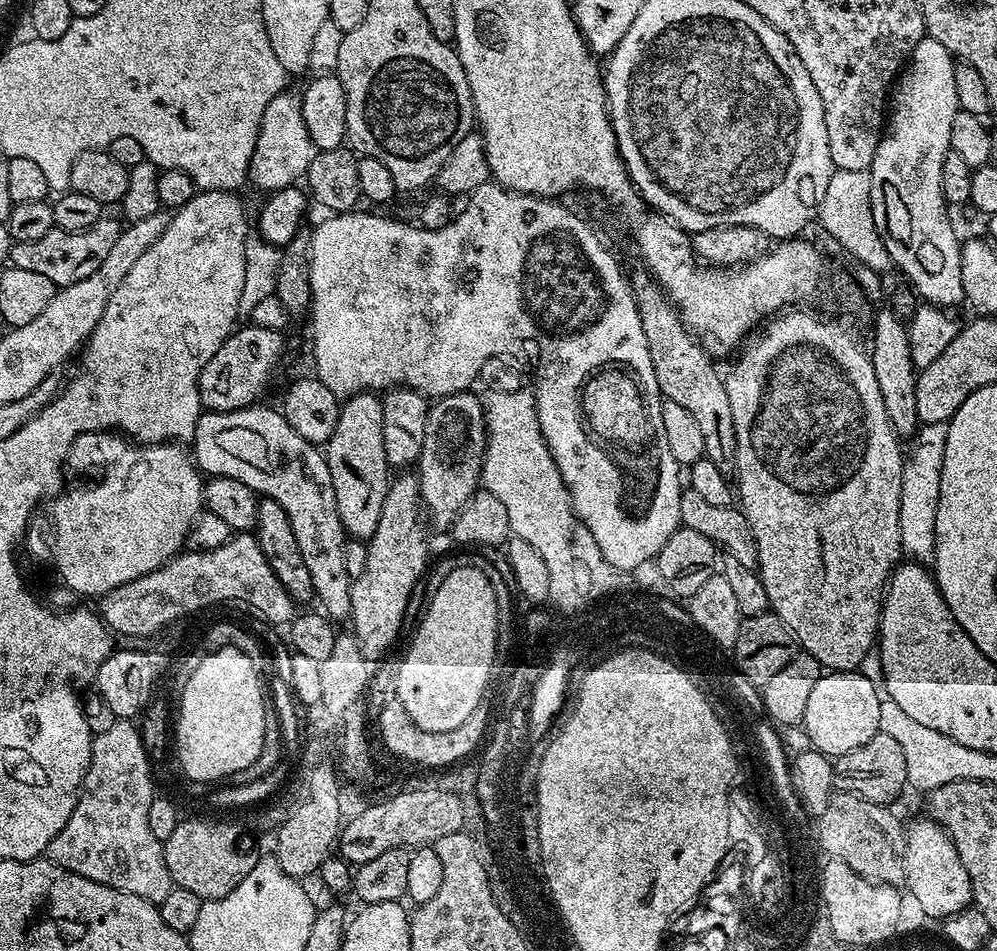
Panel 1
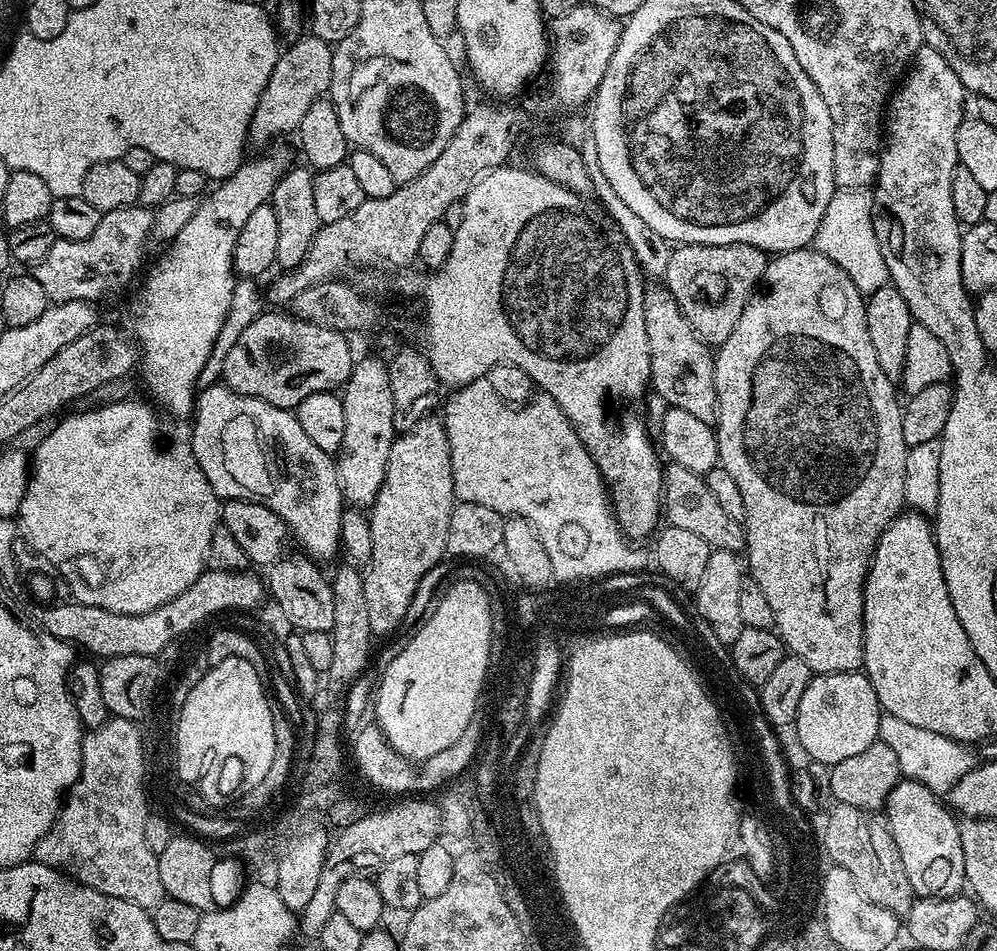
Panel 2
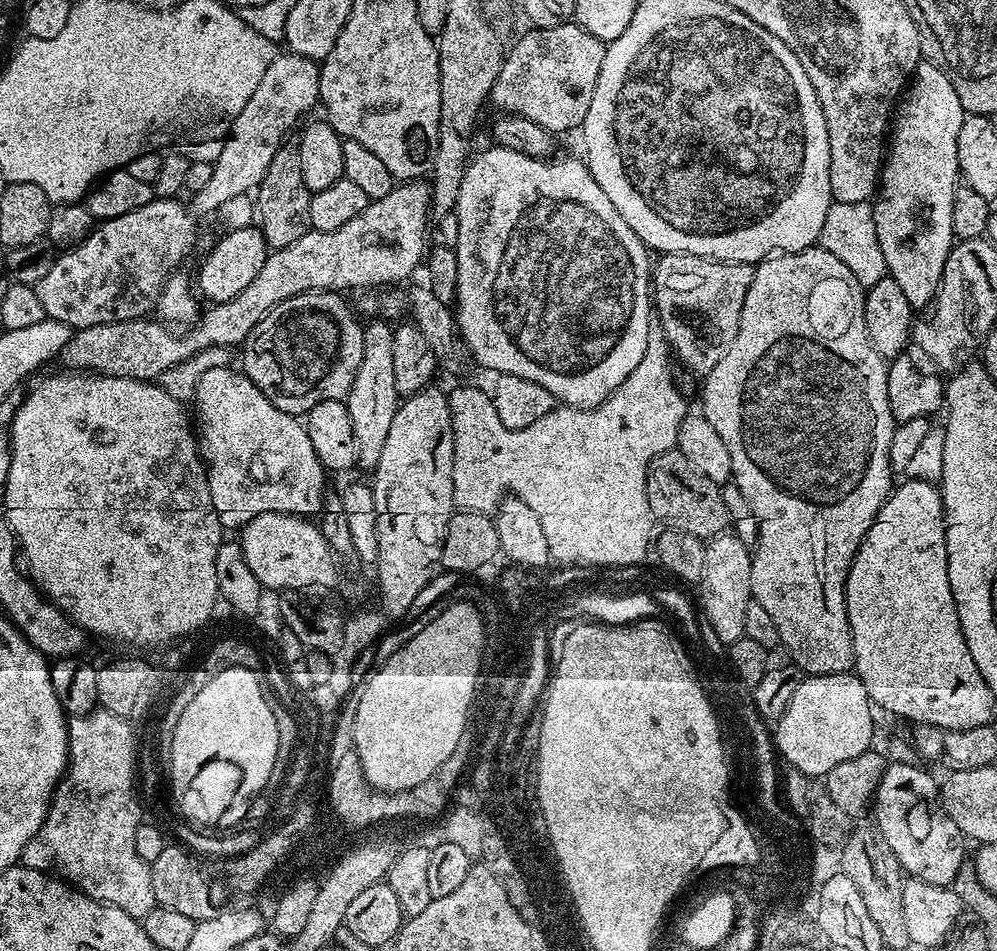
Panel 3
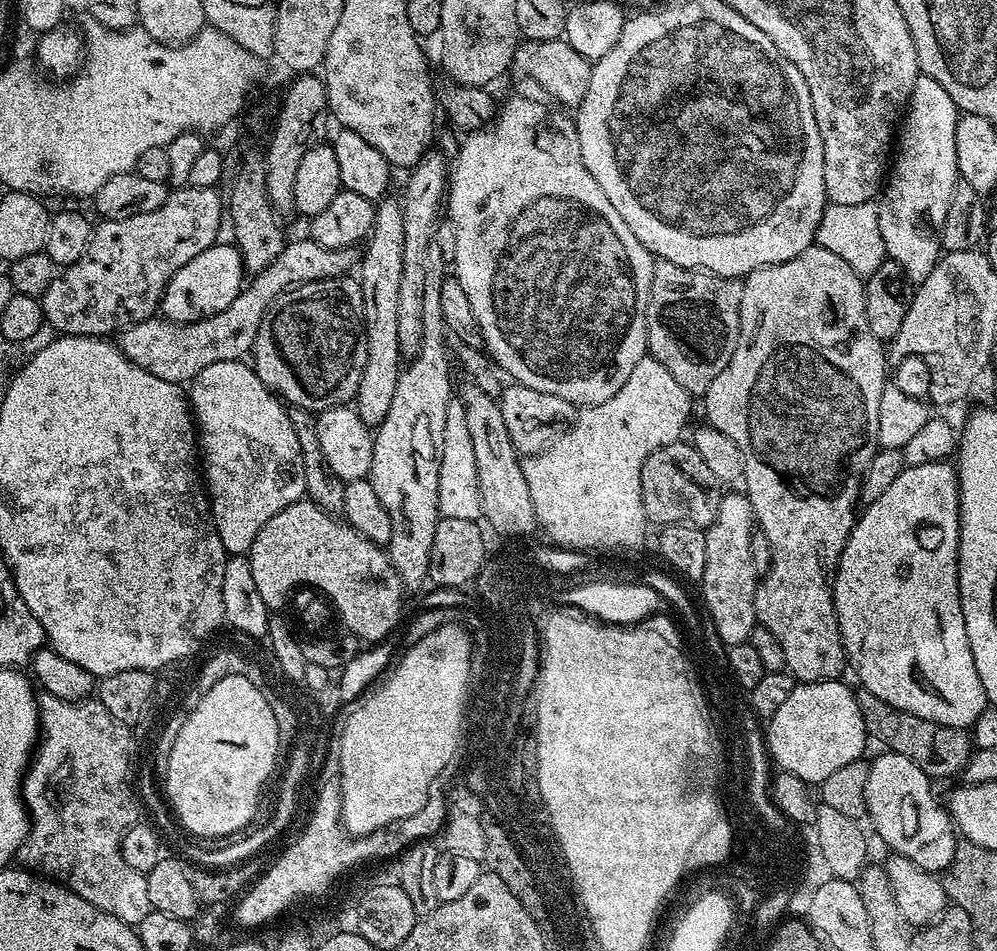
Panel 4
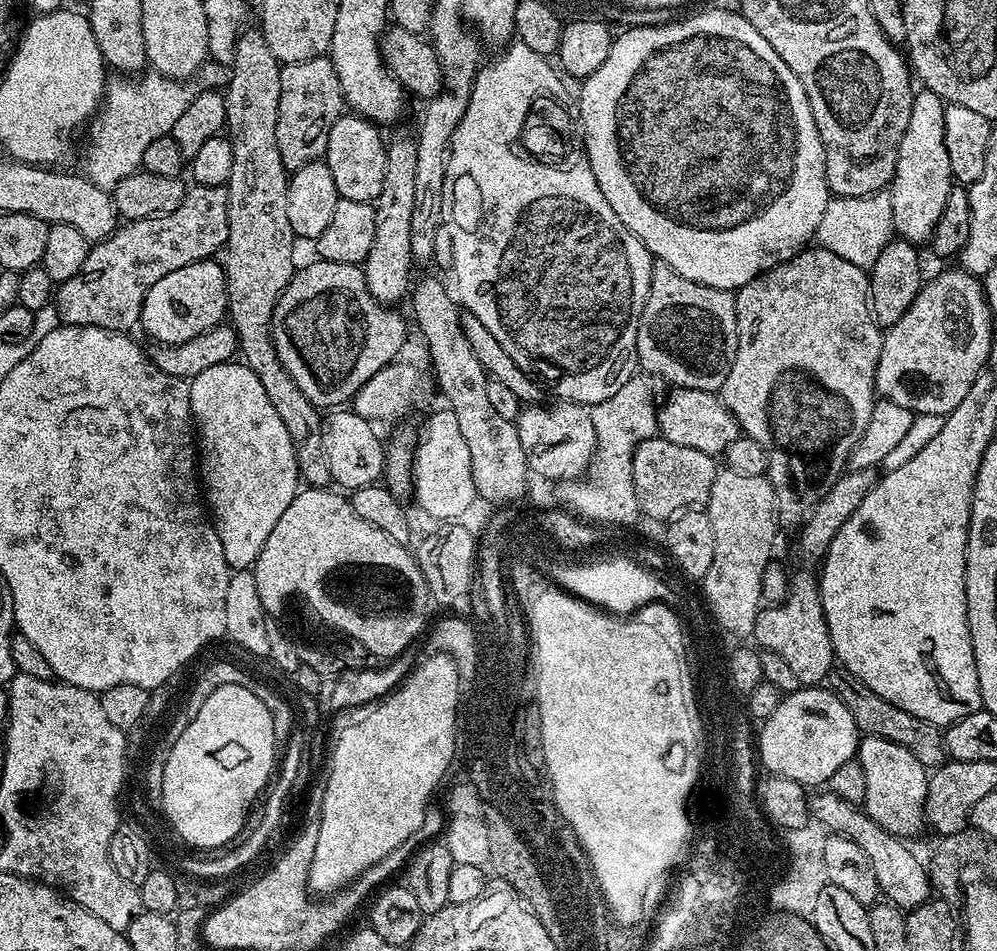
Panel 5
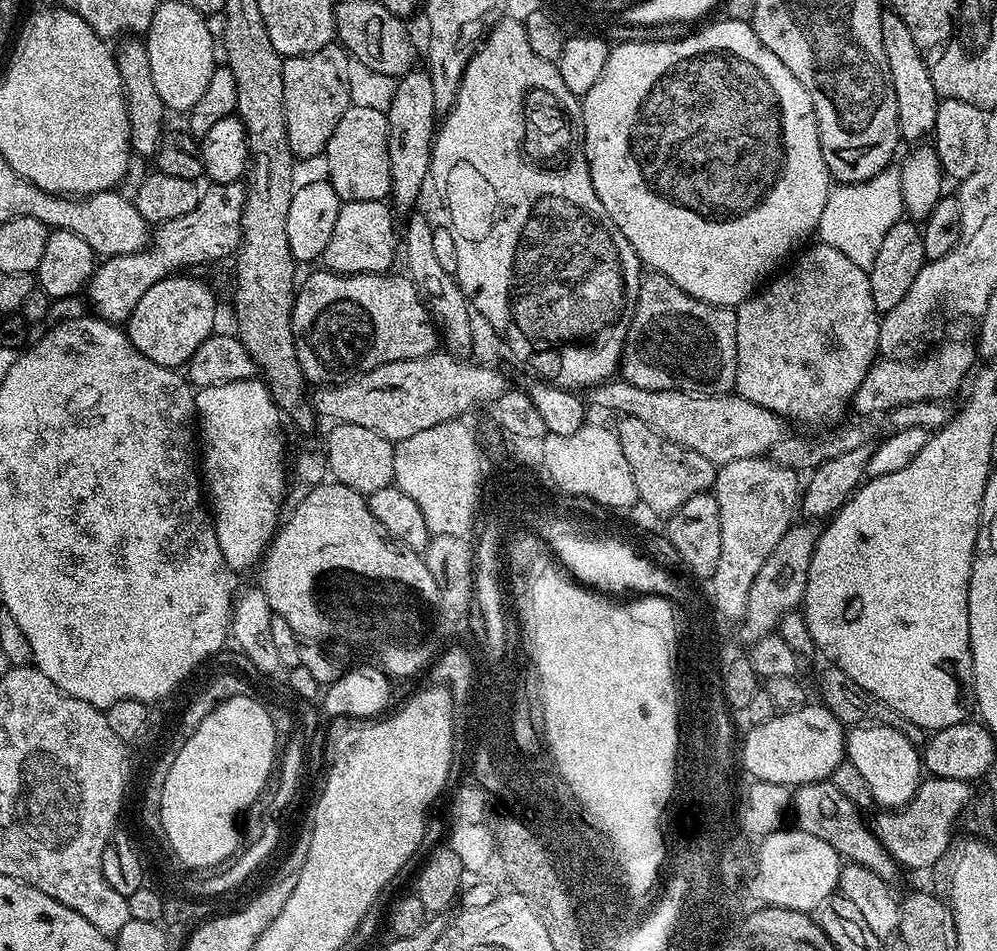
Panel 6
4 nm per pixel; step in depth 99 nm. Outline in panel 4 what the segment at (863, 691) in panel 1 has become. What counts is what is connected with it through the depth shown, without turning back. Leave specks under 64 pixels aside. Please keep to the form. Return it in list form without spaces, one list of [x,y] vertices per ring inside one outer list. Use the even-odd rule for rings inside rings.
[[[843,679],[823,680],[809,684],[797,683],[794,690],[790,690],[790,698],[782,702],[782,707],[771,716],[766,726],[766,747],[771,763],[779,771],[798,774],[809,786],[818,786],[834,770],[846,766],[846,762],[861,759],[864,753],[864,740],[866,733],[862,722],[862,710],[856,701],[856,692],[844,685]]]

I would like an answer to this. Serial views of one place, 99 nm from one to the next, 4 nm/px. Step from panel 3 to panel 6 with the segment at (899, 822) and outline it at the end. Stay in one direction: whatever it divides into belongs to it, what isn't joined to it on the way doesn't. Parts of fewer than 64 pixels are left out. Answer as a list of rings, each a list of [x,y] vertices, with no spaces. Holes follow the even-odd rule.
[[[888,724],[856,726],[846,736],[846,759],[866,778],[873,801],[884,810],[901,809],[914,798],[922,779],[922,756],[917,745]]]

